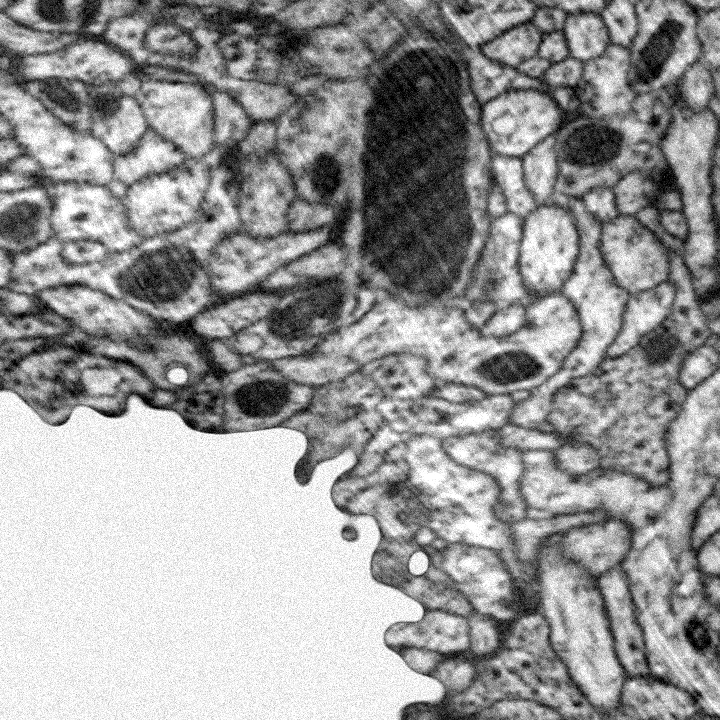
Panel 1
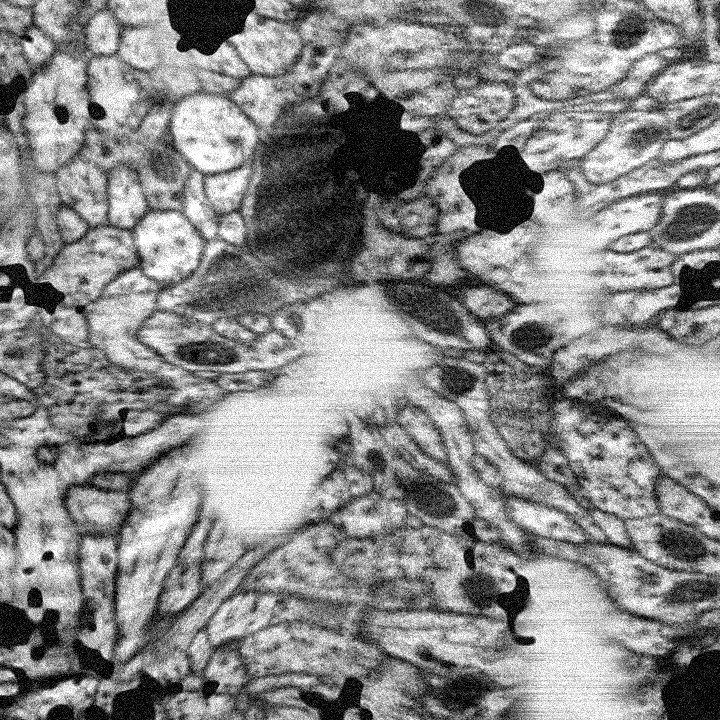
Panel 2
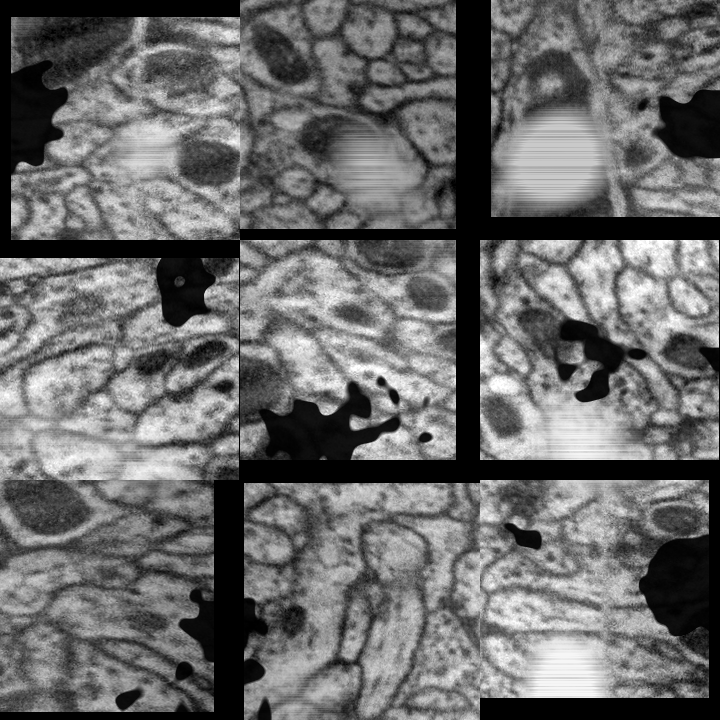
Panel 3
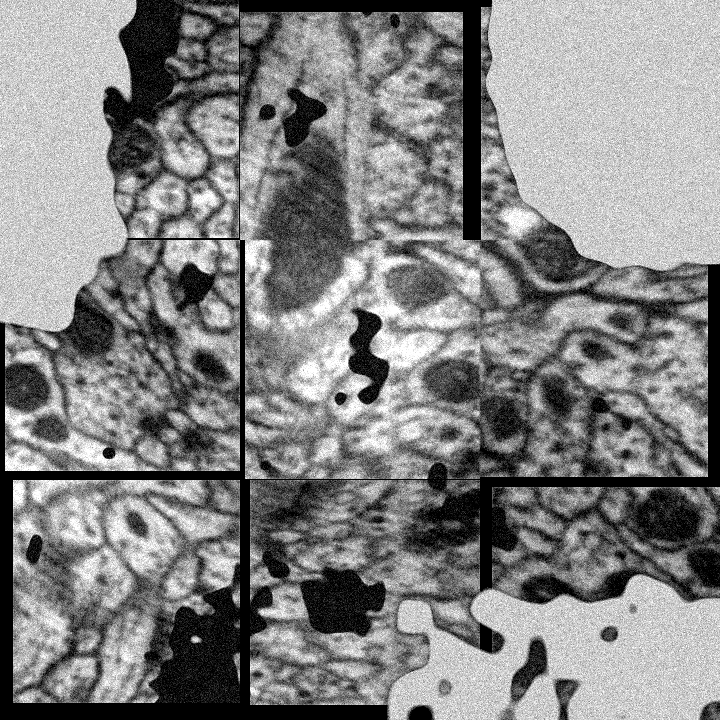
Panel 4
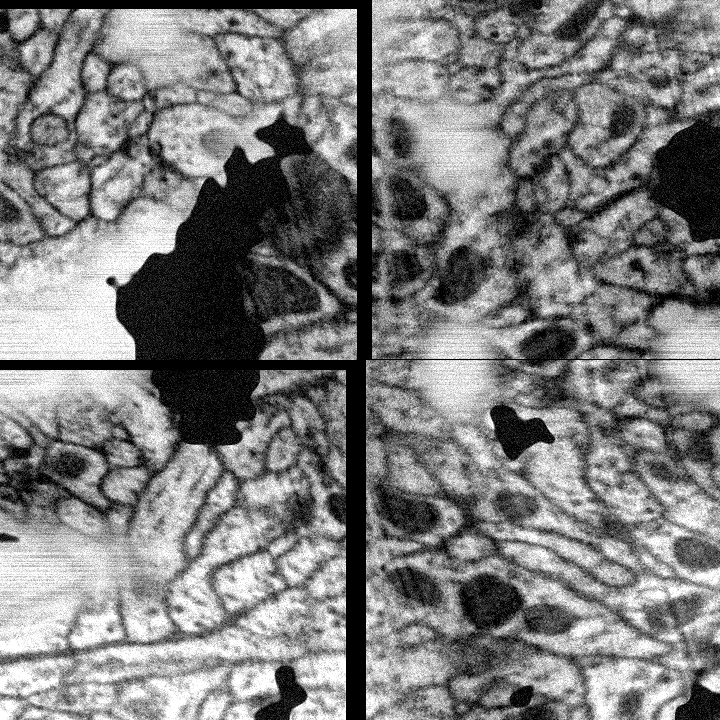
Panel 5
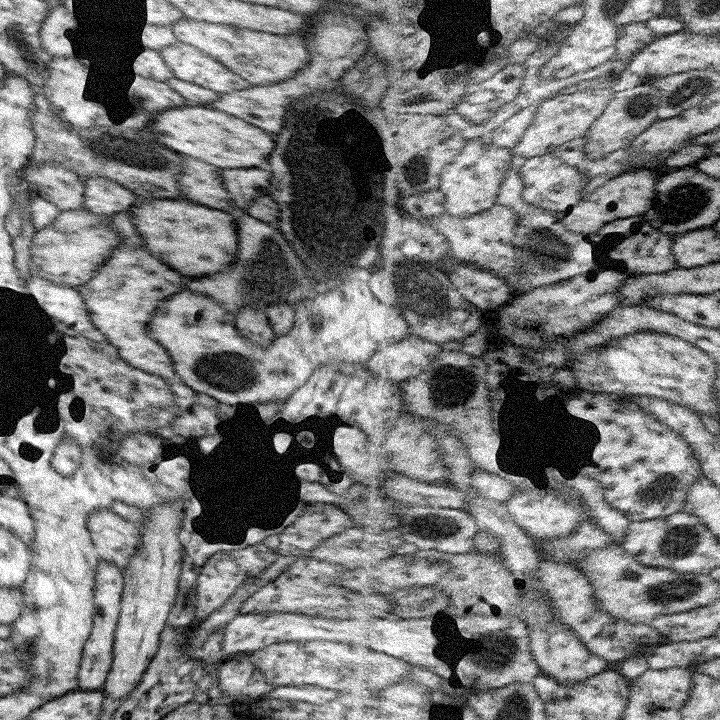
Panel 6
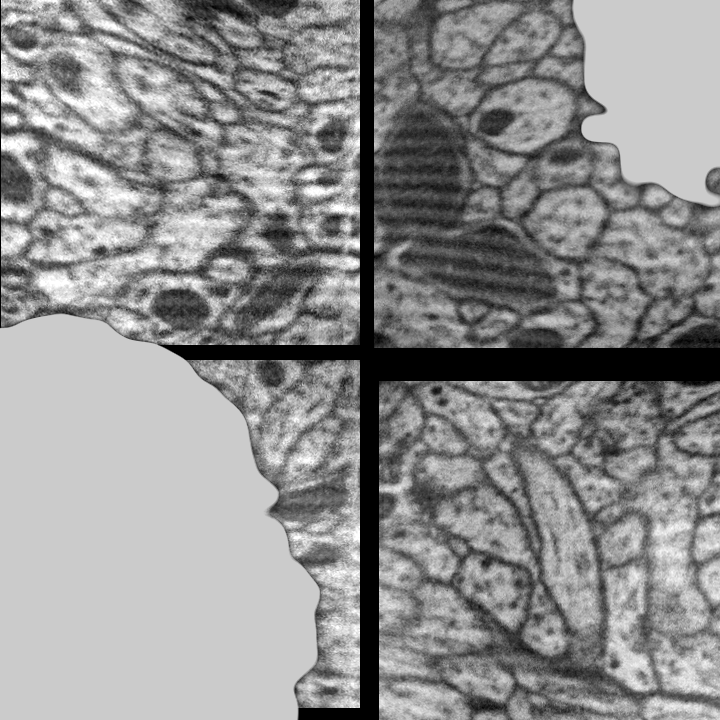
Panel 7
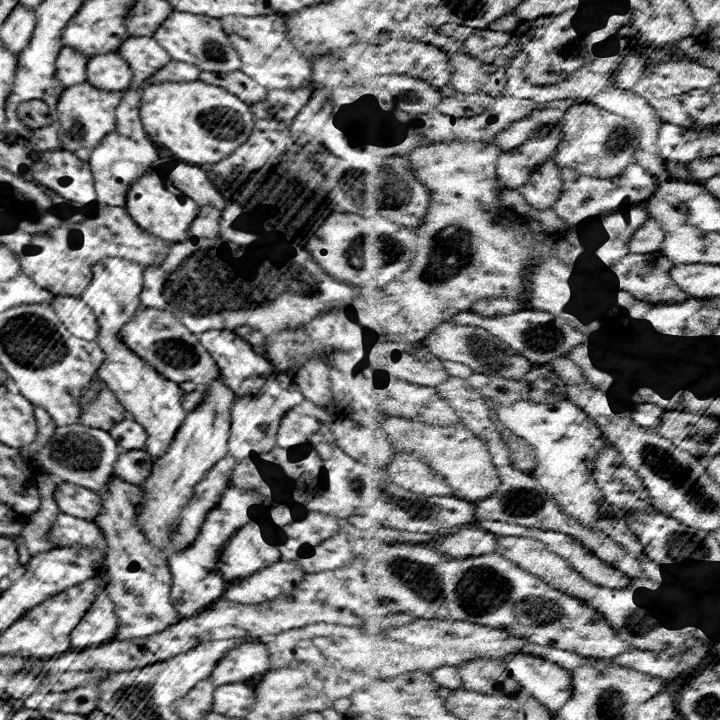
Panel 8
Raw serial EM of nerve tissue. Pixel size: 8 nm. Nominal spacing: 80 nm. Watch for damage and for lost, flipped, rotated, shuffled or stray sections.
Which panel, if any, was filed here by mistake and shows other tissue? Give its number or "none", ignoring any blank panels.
none

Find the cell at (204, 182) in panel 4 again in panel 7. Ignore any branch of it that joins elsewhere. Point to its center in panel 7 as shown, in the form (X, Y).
(491, 168)

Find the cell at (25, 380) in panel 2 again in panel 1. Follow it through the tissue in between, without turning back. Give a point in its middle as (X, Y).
(701, 365)

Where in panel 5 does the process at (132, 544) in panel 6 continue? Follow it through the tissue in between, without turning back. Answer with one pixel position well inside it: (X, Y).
(77, 514)

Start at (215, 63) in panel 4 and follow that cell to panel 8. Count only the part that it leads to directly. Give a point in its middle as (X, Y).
(190, 39)

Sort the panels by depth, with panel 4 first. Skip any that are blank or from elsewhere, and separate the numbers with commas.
4, 3, 1, 6, 2, 7, 5, 8

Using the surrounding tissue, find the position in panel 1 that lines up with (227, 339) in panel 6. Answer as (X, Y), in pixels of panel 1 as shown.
(521, 340)

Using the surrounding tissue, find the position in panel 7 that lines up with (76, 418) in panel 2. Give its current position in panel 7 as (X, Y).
(630, 446)

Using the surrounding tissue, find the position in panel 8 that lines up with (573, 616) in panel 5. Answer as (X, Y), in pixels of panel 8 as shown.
(558, 610)

